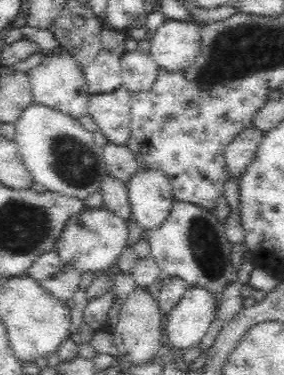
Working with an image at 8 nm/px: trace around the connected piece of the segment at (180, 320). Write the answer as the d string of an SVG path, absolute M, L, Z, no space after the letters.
M189 287L183 296L165 312L163 334L169 346L185 350L193 348L207 334L213 320L213 295Z

